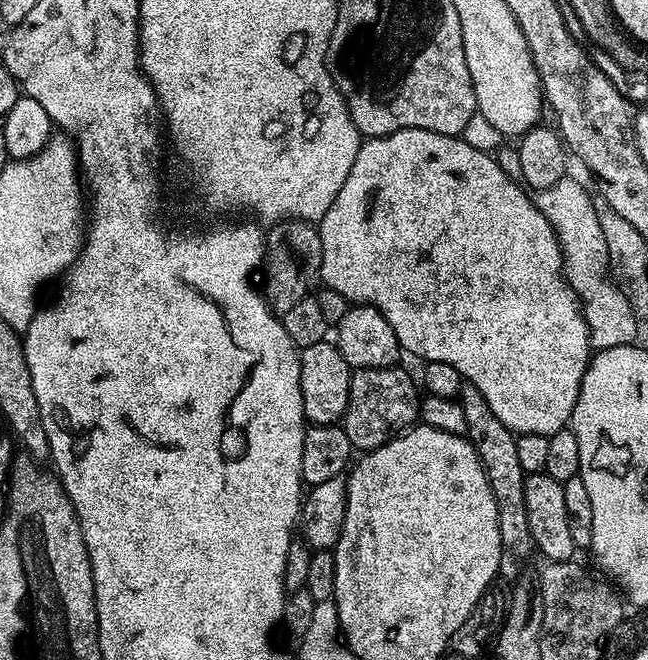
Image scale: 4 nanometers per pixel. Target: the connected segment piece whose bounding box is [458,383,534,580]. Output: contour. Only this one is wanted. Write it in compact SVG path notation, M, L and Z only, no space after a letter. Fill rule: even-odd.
M465 383L458 399L466 410L466 430L472 428L467 437L471 440L476 436L476 439L471 441L472 445L475 446L477 454L484 452L480 461L488 475L494 498L498 502L498 528L502 530L500 576L512 580L519 574L520 567L534 556L530 521L526 518L526 474L518 463L518 446L512 448L516 443L516 436L508 440L508 435L513 432L499 420L494 410L490 410L490 402L486 402L482 390L478 390L473 384Z

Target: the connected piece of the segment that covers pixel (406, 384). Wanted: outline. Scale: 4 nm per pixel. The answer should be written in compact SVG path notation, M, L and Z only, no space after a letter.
M393 366L357 368L353 371L342 427L357 453L372 452L417 423L422 392L417 381L416 384L412 381L411 374L402 369L403 367Z

